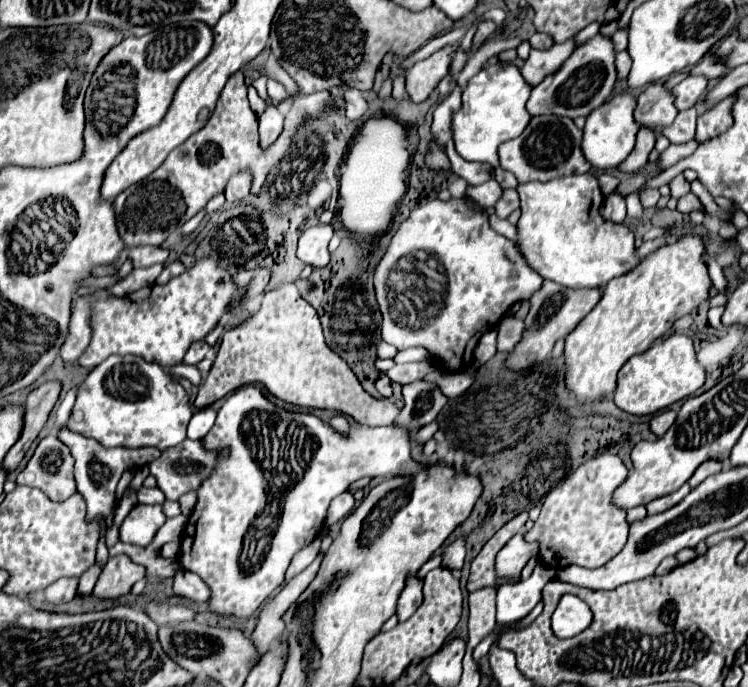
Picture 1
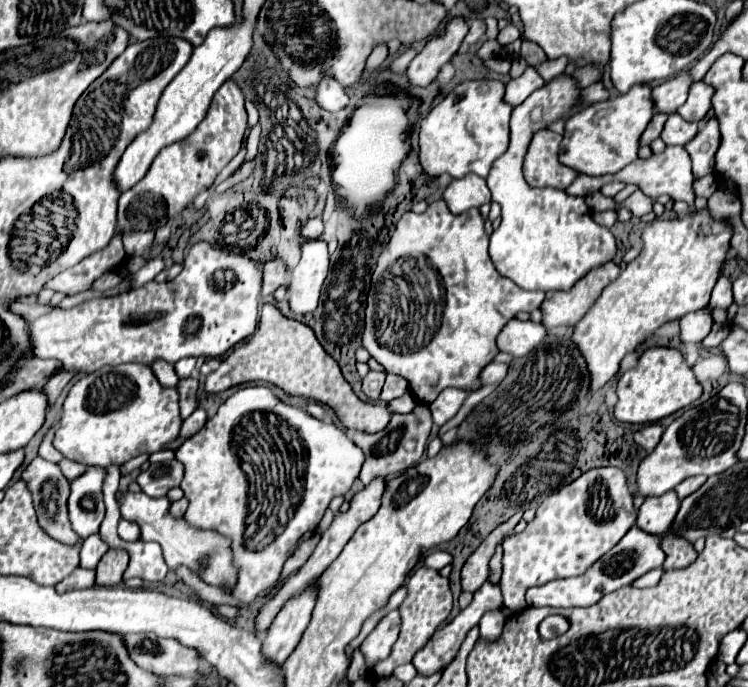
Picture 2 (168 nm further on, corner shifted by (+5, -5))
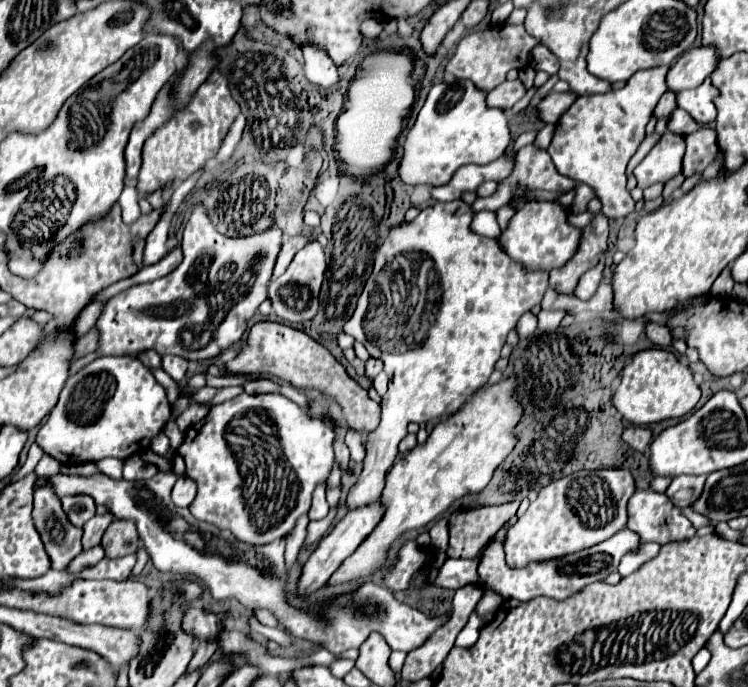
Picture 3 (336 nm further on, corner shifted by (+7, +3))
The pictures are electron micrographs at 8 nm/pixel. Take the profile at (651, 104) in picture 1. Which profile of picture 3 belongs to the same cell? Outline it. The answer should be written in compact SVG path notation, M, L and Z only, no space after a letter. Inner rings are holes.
M700 45L684 51L668 71L668 89L680 93L684 89L696 89L718 65L718 53L714 45Z

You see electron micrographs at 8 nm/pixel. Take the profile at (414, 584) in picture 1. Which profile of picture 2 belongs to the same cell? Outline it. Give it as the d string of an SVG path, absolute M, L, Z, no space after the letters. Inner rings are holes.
M398 609L390 611L386 617L380 619L380 623L374 627L374 631L364 639L362 653L366 657L366 667L370 669L374 661L386 659L390 655L390 649L400 633L400 613Z

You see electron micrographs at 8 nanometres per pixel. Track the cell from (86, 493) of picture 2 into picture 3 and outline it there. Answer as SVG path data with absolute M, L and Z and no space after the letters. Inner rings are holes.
M64 497L62 509L68 515L70 523L76 527L82 527L88 519L96 515L96 505L90 497Z

